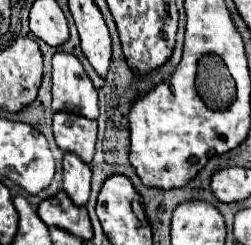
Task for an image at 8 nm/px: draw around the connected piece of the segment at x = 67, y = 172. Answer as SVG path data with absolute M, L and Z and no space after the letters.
M64 154L64 192L76 206L86 206L90 196L92 170L74 154Z

